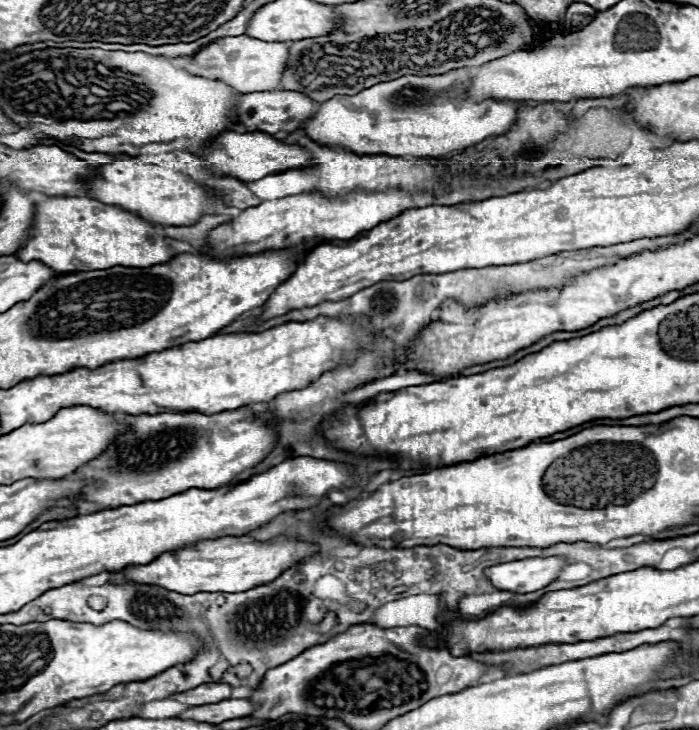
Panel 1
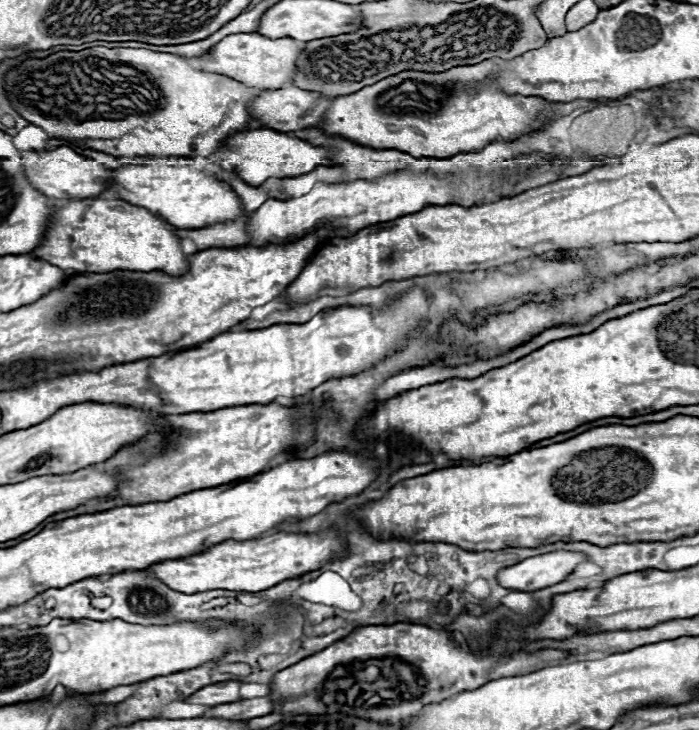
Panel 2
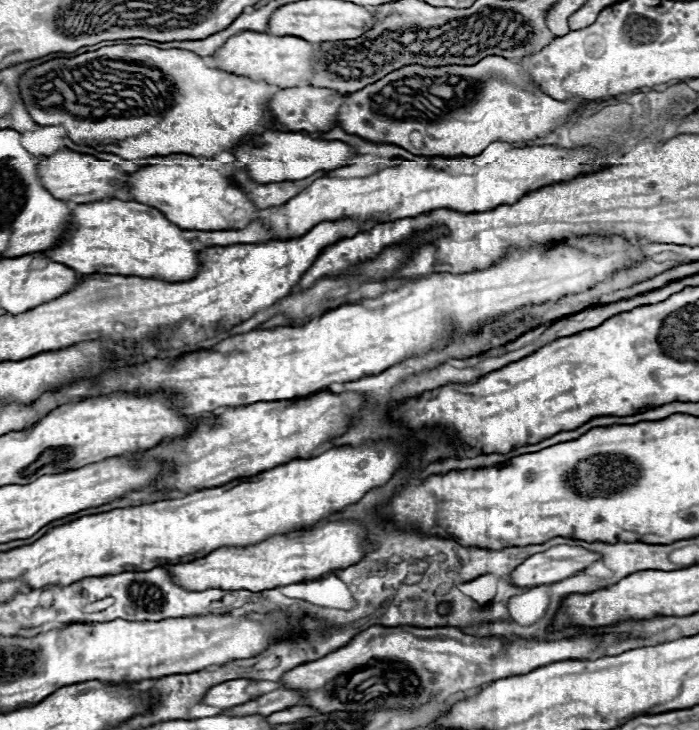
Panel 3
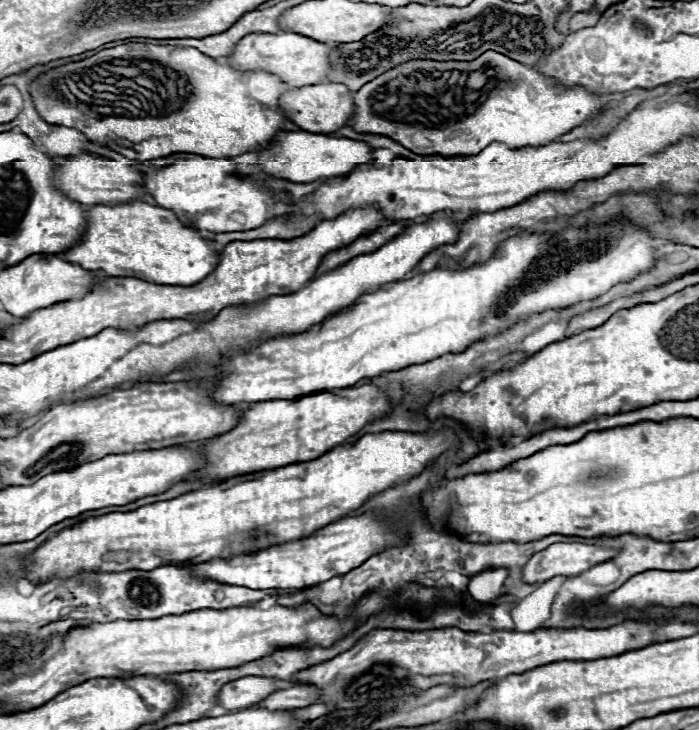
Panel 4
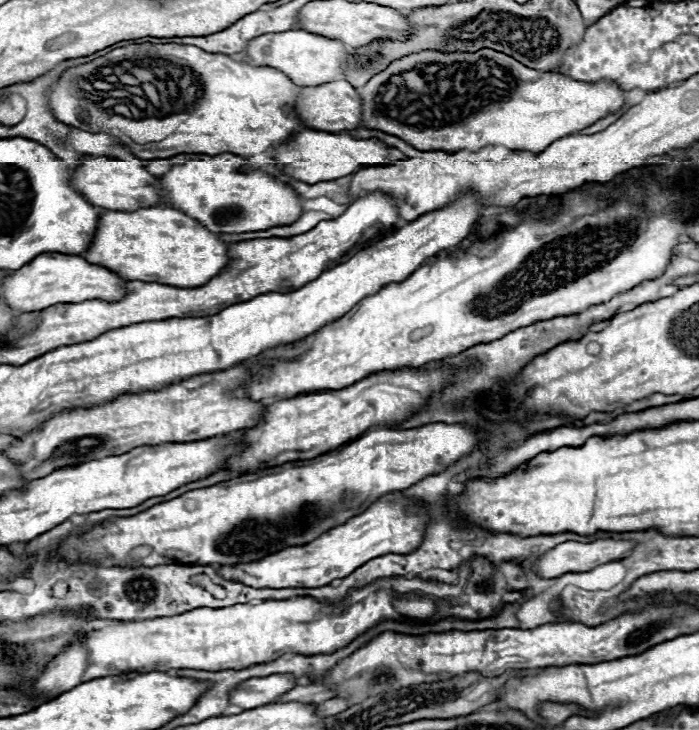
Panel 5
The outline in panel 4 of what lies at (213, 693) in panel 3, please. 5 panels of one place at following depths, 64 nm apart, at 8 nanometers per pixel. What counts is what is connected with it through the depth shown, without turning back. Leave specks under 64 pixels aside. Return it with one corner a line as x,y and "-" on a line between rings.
244,676
234,682
228,682
218,692
218,704
226,710
242,710
252,704
262,702
262,698
270,696
274,690
274,678
258,678
258,676

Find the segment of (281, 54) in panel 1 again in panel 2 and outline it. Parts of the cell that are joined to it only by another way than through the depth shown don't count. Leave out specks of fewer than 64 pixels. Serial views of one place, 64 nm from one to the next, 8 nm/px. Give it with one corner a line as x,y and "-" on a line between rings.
256,32
250,34
230,34
214,44
208,54
198,58
198,66
206,72
226,74
244,86
256,90
278,90
278,86
288,86
292,82
292,74
296,72
296,58
302,52
304,44
292,38
268,40

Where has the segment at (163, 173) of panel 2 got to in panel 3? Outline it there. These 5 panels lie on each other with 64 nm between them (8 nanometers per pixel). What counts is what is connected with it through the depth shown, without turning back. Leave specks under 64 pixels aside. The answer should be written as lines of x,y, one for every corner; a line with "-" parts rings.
152,164
142,166
128,174
128,196
146,202
146,206
158,206
170,222
182,226
182,230
228,230
244,228
258,218
258,208
248,196
228,178
220,176
216,168
190,164

